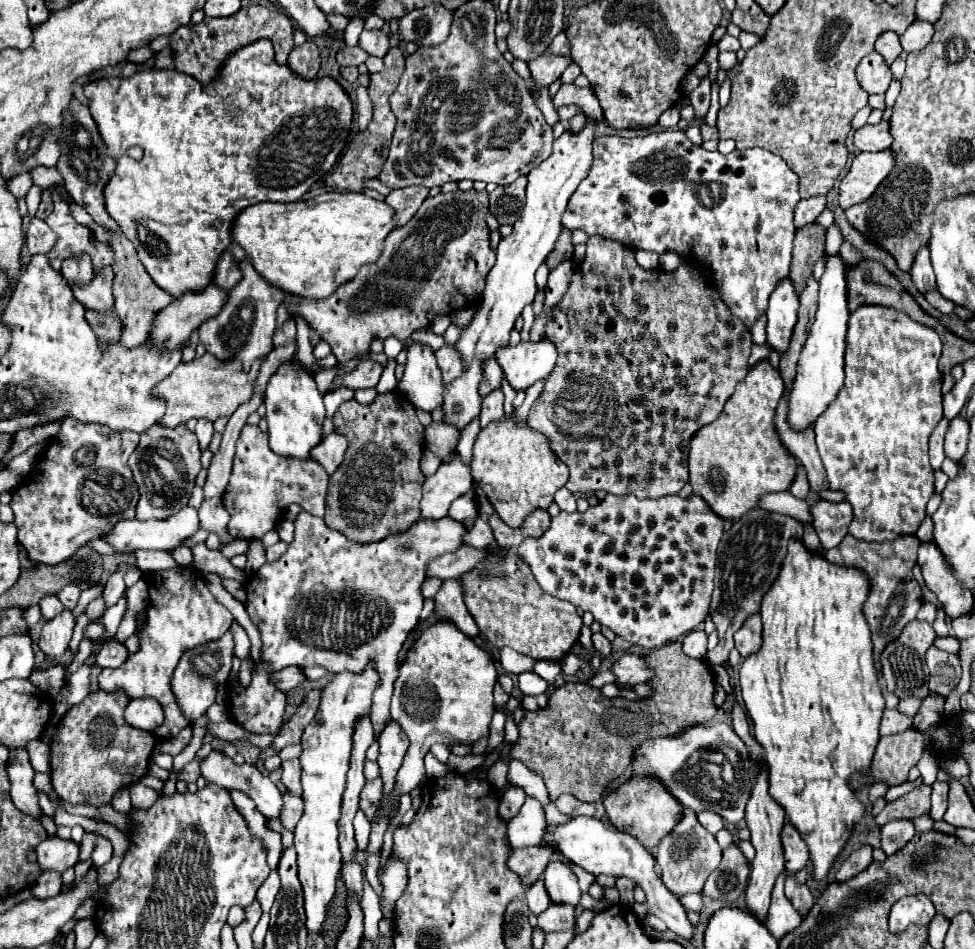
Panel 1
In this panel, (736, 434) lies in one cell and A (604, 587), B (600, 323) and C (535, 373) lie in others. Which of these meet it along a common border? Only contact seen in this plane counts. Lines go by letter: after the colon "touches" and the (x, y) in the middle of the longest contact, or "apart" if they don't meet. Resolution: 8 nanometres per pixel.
A: touches (709, 506)
B: touches (711, 422)
C: apart

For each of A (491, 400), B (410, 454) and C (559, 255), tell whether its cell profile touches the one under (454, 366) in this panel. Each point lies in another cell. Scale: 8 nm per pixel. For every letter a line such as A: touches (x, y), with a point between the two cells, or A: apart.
A: apart
B: apart
C: apart

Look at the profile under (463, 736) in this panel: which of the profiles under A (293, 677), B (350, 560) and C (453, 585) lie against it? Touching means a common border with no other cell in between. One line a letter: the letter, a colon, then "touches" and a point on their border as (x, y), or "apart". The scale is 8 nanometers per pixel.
A: apart
B: touches (392, 693)
C: touches (457, 627)

